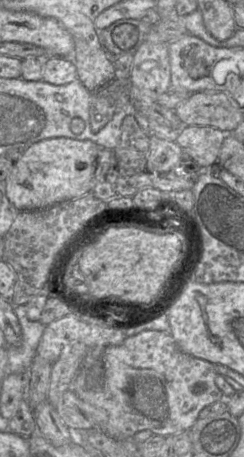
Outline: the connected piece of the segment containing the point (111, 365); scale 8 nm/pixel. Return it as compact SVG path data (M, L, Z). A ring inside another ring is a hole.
M145 330L128 336L121 344L103 350L101 365L103 378L99 386L89 387L83 367L68 390L106 411L106 425L96 430L119 441L143 430L163 436L189 431L203 408L227 398L215 383L215 365L184 353L168 333Z

